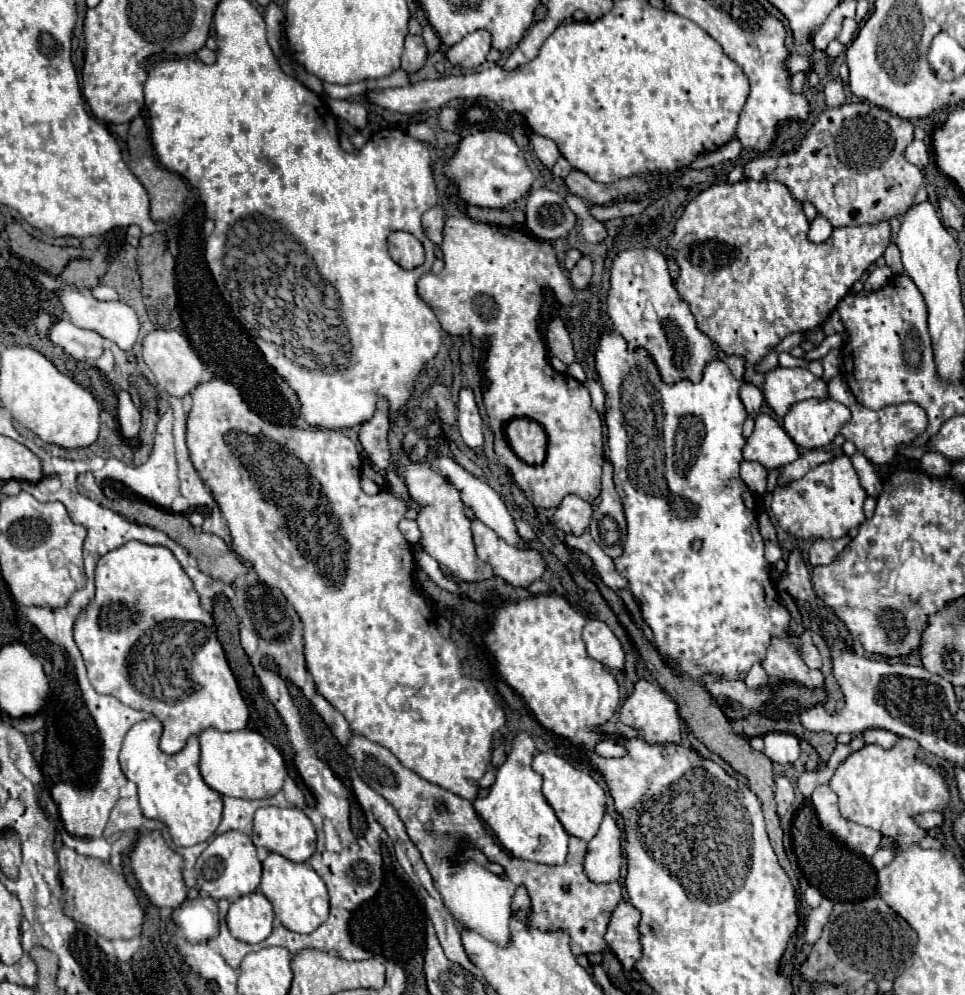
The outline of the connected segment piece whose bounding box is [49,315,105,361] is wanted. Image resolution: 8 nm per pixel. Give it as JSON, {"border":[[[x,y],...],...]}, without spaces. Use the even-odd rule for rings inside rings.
{"border":[[[63,315],[51,329],[49,329],[49,339],[63,347],[63,351],[79,361],[93,361],[103,353],[103,345],[105,339],[95,333],[95,331],[87,331],[81,327],[75,327],[67,315]]]}

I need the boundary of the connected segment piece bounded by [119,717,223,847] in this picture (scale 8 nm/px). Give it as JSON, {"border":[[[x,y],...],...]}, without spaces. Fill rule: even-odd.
{"border":[[[155,717],[133,725],[123,741],[123,749],[119,755],[121,769],[125,777],[139,789],[139,805],[143,815],[163,821],[169,827],[171,839],[177,847],[197,845],[201,841],[207,841],[217,831],[221,823],[223,799],[201,777],[198,737],[191,736],[179,753],[167,755],[159,749],[161,733],[163,725]]]}

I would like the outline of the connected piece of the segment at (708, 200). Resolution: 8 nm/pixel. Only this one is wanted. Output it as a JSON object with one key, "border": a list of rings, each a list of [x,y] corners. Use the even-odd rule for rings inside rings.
{"border":[[[741,179],[733,185],[727,181],[713,183],[685,207],[685,213],[675,223],[671,255],[681,269],[681,277],[675,281],[679,297],[689,303],[701,333],[715,341],[725,355],[745,359],[743,379],[759,389],[763,389],[763,375],[767,373],[761,373],[755,367],[787,335],[807,335],[813,329],[823,327],[837,303],[851,291],[853,283],[859,281],[869,265],[885,253],[893,235],[891,225],[885,219],[863,227],[835,227],[831,237],[823,243],[811,243],[807,233],[809,219],[803,213],[803,205],[795,203],[795,197],[787,191],[785,183],[767,179]]]}

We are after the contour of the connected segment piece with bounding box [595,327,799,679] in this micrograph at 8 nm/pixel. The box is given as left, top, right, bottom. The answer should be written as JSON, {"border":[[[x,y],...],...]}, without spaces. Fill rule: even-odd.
{"border":[[[605,327],[599,335],[597,349],[595,349],[595,367],[601,379],[601,385],[605,389],[605,399],[607,399],[607,411],[605,411],[605,425],[607,425],[607,457],[613,465],[613,481],[617,495],[623,501],[623,509],[627,515],[627,539],[623,543],[623,555],[615,561],[617,571],[629,581],[629,589],[633,597],[637,599],[643,619],[649,623],[655,635],[655,647],[661,655],[665,655],[667,661],[677,663],[677,669],[693,679],[701,679],[705,671],[715,671],[723,675],[725,679],[737,679],[747,675],[749,667],[755,661],[763,661],[765,657],[765,647],[773,635],[777,637],[787,637],[795,647],[799,645],[797,639],[791,639],[787,633],[789,627],[789,611],[777,603],[777,591],[769,579],[769,565],[763,557],[763,539],[759,535],[759,523],[755,515],[755,497],[749,491],[749,487],[743,483],[741,487],[741,477],[739,477],[739,463],[743,461],[741,449],[745,443],[743,437],[743,421],[747,417],[747,411],[741,403],[739,391],[743,385],[743,379],[737,379],[731,369],[721,361],[721,359],[711,359],[711,363],[705,365],[703,377],[699,383],[691,383],[691,379],[679,379],[679,383],[665,383],[659,375],[659,369],[655,367],[655,361],[645,349],[631,349],[629,343],[615,331],[613,327]],[[645,379],[655,379],[655,407],[653,407],[653,393],[645,383],[643,391],[643,381]],[[701,539],[703,547],[701,551],[691,549],[691,541]]]}

